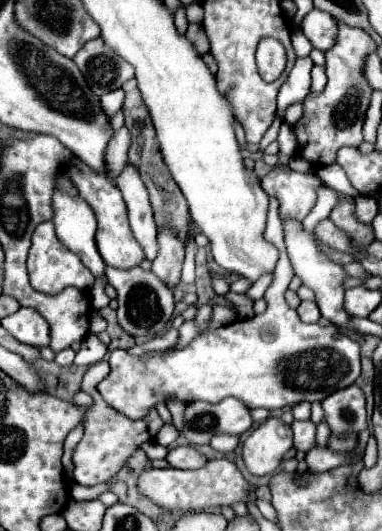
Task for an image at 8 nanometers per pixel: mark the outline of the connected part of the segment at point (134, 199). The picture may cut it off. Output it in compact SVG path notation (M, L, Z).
M127 165L117 177L117 187L123 193L123 199L129 209L129 223L135 239L145 251L147 259L155 259L159 253L157 245L157 225L153 221L153 209L149 203L149 193L141 181L139 171L133 165Z

